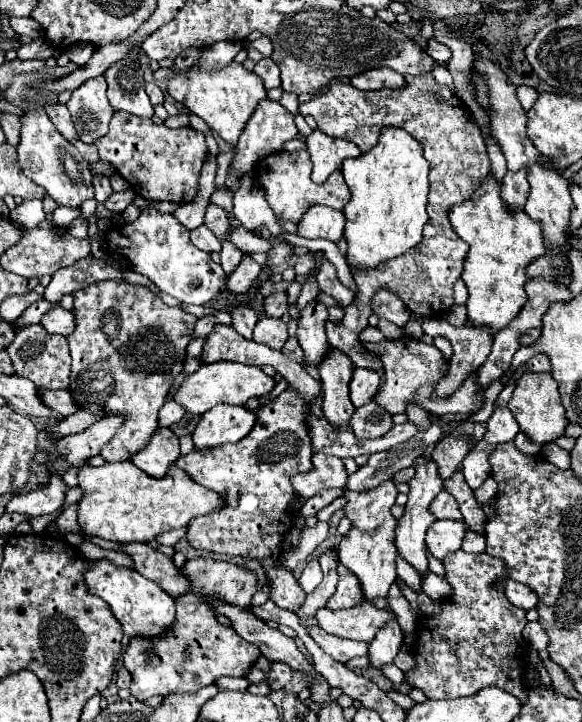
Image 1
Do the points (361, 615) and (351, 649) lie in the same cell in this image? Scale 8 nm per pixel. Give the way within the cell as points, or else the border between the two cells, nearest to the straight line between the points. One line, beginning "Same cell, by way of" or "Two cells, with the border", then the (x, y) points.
Two cells, with the border (315, 622), (321, 629), (323, 629), (323, 631), (326, 631), (331, 635), (342, 637), (343, 639), (362, 641), (369, 644)

